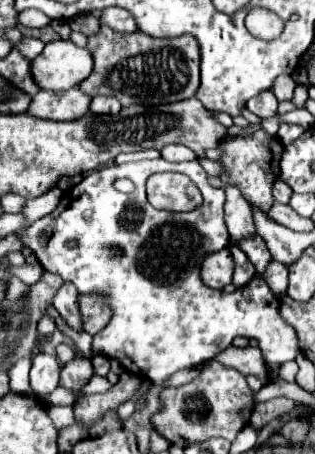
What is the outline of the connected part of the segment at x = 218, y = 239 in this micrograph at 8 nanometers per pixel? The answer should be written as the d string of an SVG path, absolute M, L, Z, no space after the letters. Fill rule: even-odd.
M157 158L129 162L121 166L109 164L89 172L79 184L63 192L59 206L51 214L43 216L41 220L33 222L29 228L17 234L19 240L35 252L39 264L45 270L49 270L51 274L59 274L65 282L71 282L77 288L77 292L99 292L99 296L105 296L109 300L111 320L105 326L105 330L101 330L101 334L93 336L93 348L109 358L117 358L127 372L133 372L153 382L153 388L147 394L145 408L135 410L125 420L123 424L125 432L135 434L139 428L155 430L151 418L161 408L159 394L163 390L163 382L183 368L197 368L207 360L215 360L223 350L227 350L233 344L233 338L237 336L259 340L263 358L273 364L295 360L295 356L299 354L297 334L291 326L285 326L285 322L281 322L281 316L277 314L279 298L273 298L273 292L269 290L264 278L260 277L262 275L256 272L247 286L236 289L231 294L213 290L203 284L201 264L205 256L219 252L229 244L223 206L225 206L225 190L209 186L207 174L201 170L197 160L173 164L163 158ZM155 172L181 172L189 176L193 184L201 190L203 204L193 212L163 212L153 208L145 196L145 180ZM117 178L133 180L135 190L131 194L117 192L113 188L113 180ZM111 246L121 248L119 258L111 258L109 254Z

